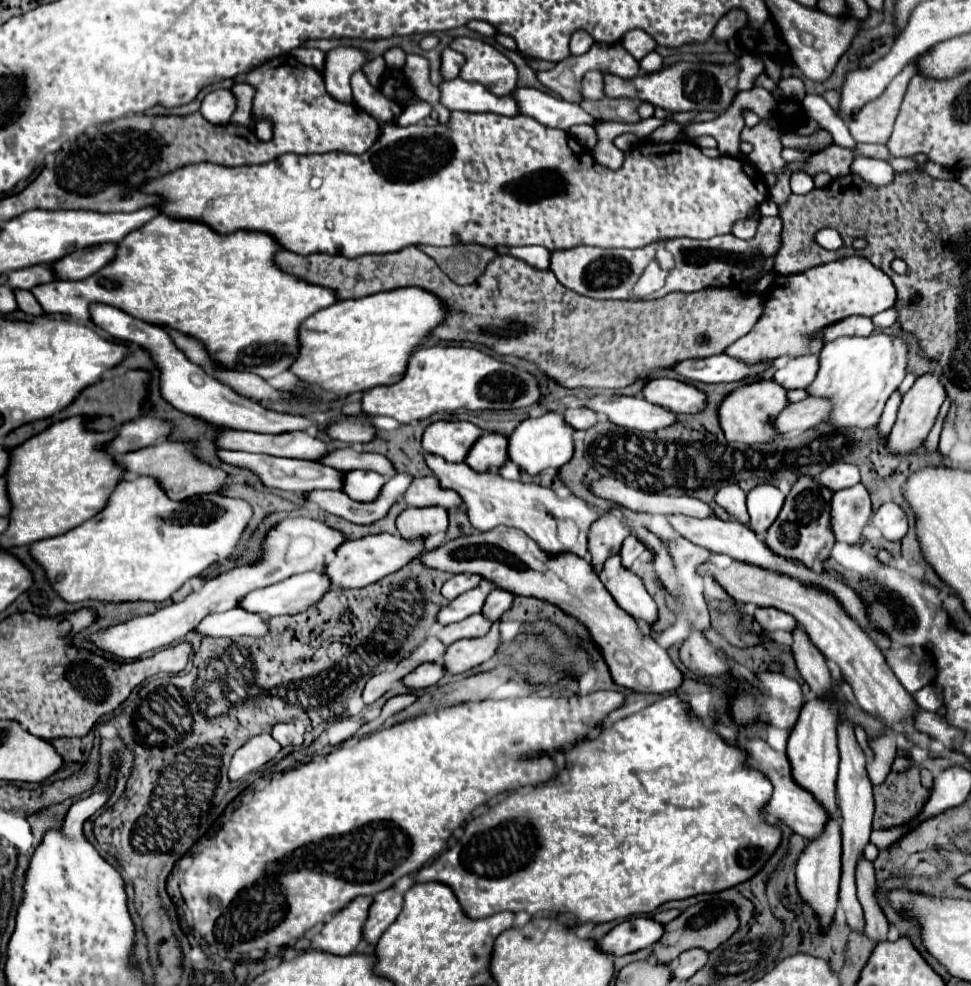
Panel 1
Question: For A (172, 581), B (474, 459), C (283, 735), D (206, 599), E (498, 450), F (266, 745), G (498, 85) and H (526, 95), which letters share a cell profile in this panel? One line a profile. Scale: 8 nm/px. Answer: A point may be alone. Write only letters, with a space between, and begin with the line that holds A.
A
B E
C
D
F
G
H

